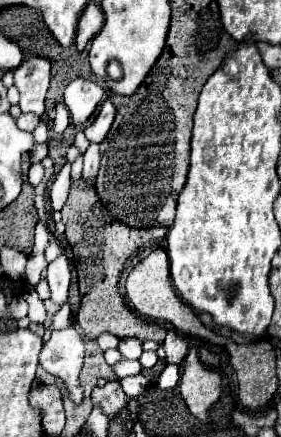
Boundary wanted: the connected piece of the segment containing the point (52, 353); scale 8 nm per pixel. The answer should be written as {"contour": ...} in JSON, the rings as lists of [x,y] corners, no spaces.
{"contour":[[[76,326],[52,332],[50,340],[44,342],[40,352],[40,366],[48,374],[58,376],[68,384],[74,402],[82,400],[82,386],[78,384],[82,362],[84,362],[84,340]]]}

